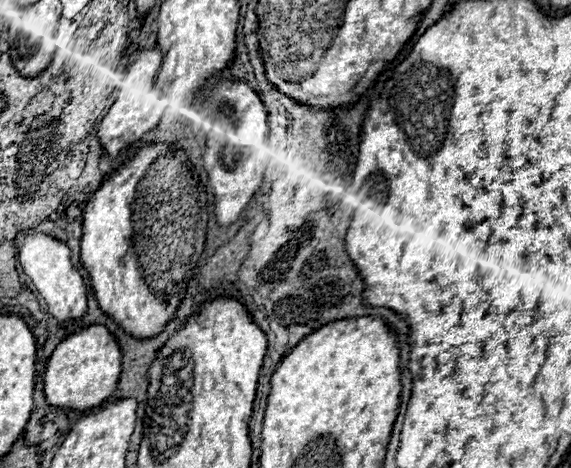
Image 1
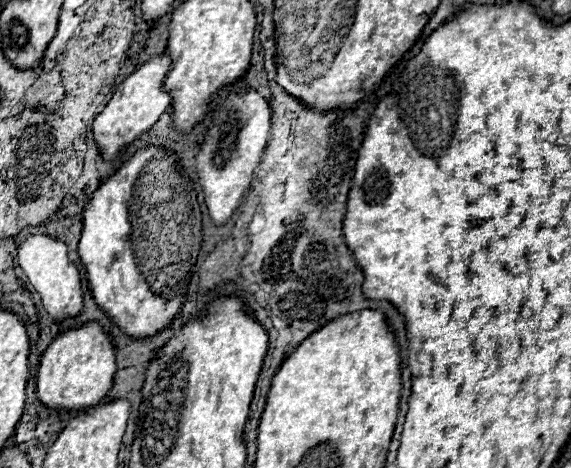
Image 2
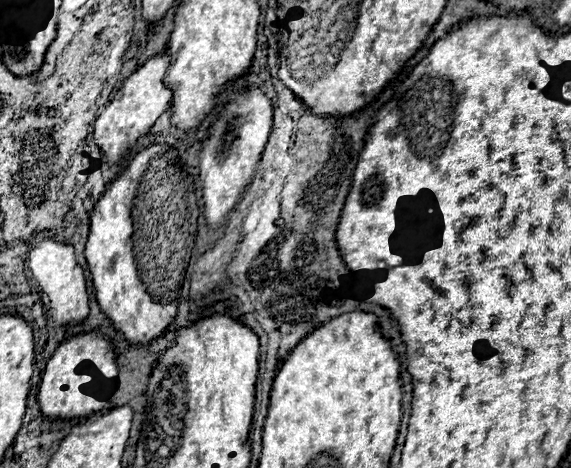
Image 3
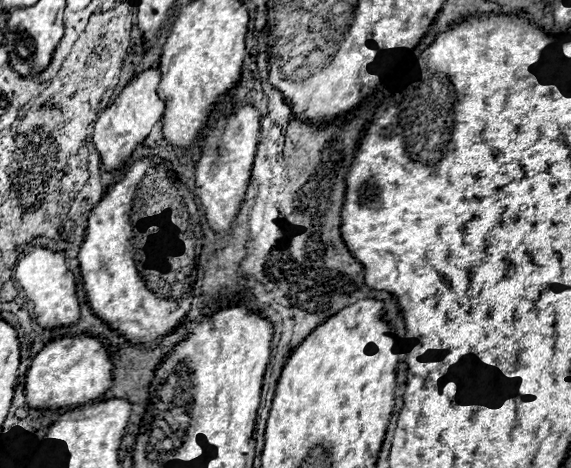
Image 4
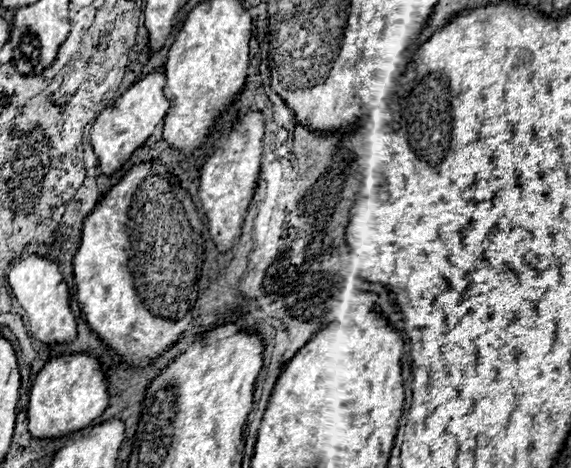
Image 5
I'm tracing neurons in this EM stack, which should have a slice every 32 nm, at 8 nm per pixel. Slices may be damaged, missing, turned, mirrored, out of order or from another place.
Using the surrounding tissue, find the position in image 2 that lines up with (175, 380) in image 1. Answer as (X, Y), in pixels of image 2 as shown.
(169, 382)

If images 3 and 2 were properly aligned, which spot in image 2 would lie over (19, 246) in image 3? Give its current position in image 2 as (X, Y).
(9, 244)

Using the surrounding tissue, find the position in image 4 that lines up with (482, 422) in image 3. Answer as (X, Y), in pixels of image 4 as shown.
(473, 431)

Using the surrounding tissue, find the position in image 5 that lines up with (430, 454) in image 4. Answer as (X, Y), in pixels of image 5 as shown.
(437, 445)

